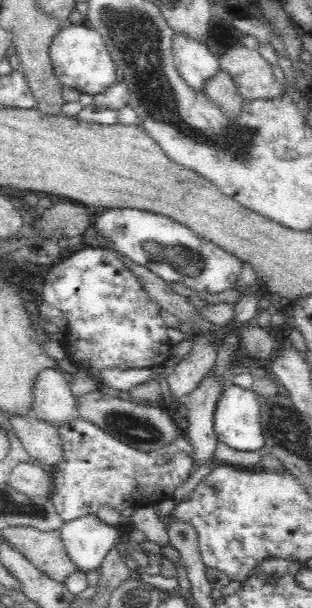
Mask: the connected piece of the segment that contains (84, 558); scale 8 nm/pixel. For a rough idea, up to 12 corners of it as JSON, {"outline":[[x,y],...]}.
{"outline":[[95,514],[63,522],[69,558],[83,573],[101,567],[123,537]]}

